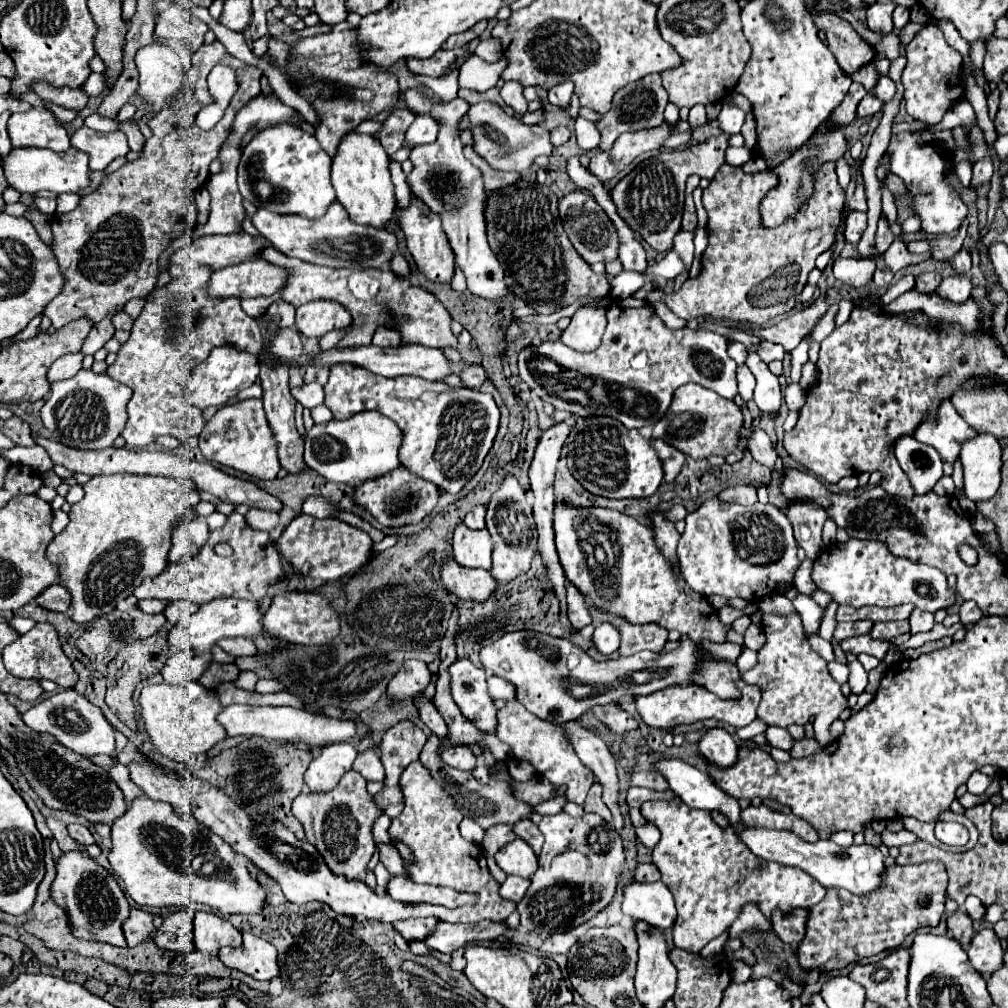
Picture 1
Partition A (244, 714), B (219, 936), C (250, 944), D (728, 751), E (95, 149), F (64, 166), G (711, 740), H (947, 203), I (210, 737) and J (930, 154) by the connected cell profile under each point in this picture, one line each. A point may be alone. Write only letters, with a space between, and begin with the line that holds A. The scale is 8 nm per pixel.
A
B
C
D G
E
F
H J
I

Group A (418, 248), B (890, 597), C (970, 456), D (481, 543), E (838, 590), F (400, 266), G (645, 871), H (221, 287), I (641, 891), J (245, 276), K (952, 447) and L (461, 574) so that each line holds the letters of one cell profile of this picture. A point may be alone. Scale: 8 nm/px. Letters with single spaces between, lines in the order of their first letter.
A
B E
C
D
F
G
H J
I
K
L

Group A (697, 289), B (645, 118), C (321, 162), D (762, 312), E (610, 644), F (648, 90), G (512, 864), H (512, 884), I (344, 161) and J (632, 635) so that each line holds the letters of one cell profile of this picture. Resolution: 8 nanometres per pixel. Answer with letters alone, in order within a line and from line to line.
A D
B F
C
E
G
H
I
J

